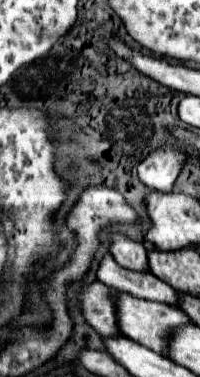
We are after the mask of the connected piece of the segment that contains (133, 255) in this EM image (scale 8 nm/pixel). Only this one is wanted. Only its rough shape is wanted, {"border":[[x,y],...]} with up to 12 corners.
{"border":[[111,233],[111,255],[121,267],[147,271],[147,251],[121,233]]}

